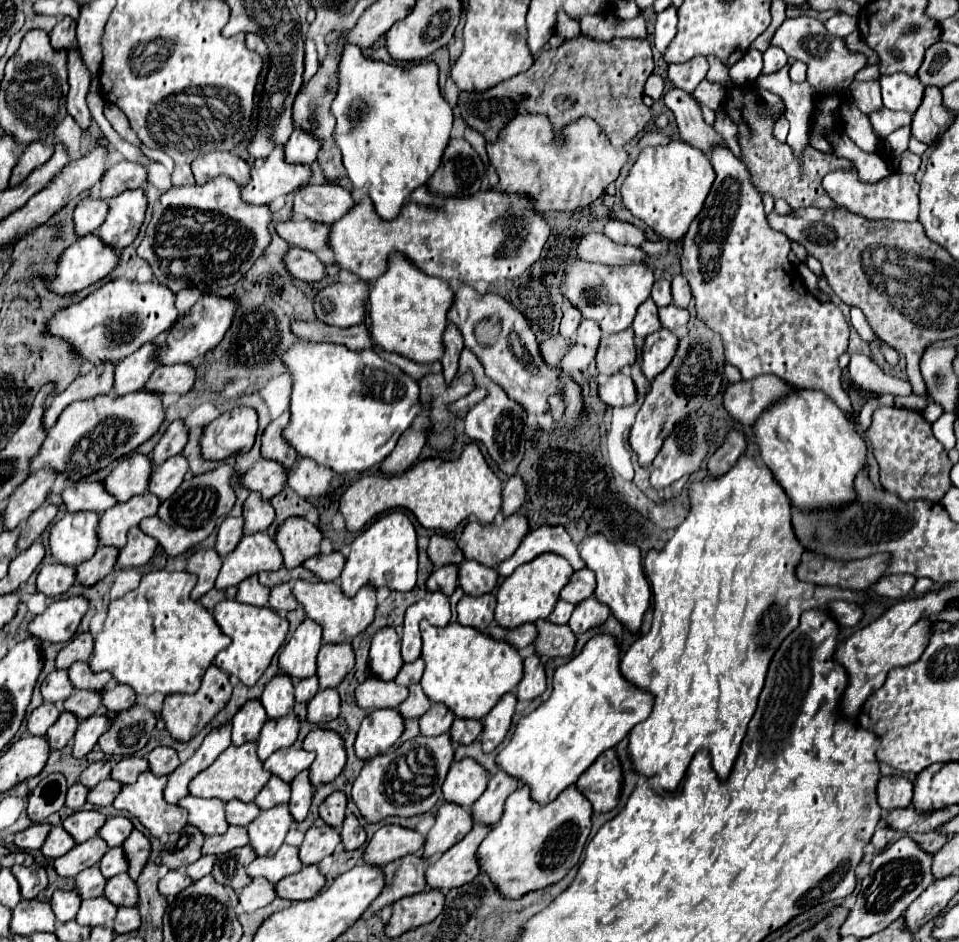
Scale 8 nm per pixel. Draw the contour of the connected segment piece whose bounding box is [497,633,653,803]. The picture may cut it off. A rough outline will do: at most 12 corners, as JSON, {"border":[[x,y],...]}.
{"border":[[615,635],[555,669],[497,755],[553,801],[653,709]]}

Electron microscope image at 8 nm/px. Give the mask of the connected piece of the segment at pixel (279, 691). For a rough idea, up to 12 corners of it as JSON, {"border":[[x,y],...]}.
{"border":[[277,673],[261,695],[271,719],[295,705],[293,679]]}

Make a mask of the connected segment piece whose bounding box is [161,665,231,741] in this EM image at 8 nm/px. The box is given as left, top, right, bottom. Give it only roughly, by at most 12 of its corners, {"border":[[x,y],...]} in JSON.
{"border":[[211,665],[197,693],[165,697],[163,719],[177,741],[195,737],[231,697]]}

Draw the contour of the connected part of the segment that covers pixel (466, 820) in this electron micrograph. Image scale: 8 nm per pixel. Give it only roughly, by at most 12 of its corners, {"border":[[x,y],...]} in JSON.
{"border":[[443,803],[423,857],[447,851],[473,829],[471,809]]}

